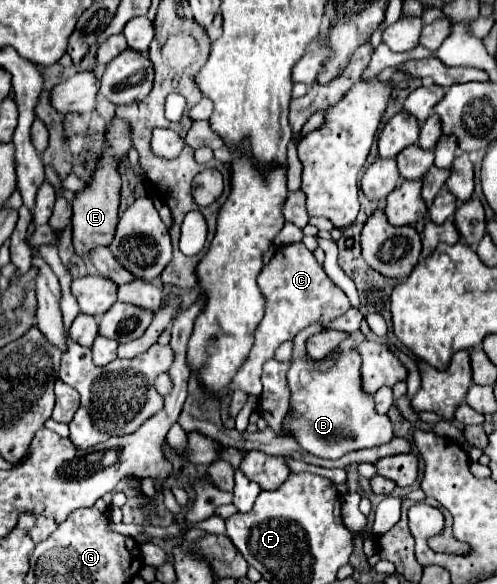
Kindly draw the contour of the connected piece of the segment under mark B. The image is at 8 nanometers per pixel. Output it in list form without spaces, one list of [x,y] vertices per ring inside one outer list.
[[[314,323],[294,337],[294,355],[292,367],[288,369],[288,383],[292,391],[290,399],[290,417],[286,419],[286,429],[290,435],[312,455],[324,459],[338,459],[344,453],[384,445],[394,437],[392,421],[388,415],[380,415],[374,409],[374,401],[368,393],[362,393],[360,381],[360,357],[354,351],[354,345],[364,341],[360,331],[352,333],[342,345],[342,355],[338,363],[322,373],[316,371],[306,355],[304,343],[310,333],[318,333],[323,329],[320,323]]]

